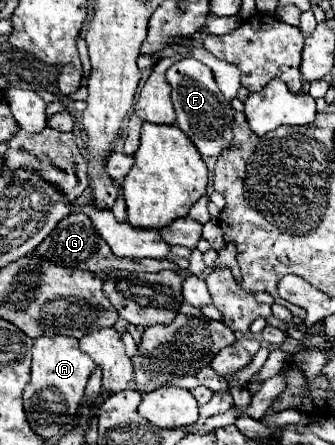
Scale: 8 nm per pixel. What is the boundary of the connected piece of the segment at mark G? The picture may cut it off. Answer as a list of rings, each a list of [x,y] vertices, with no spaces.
[[[70,214],[66,218],[62,218],[58,222],[58,226],[50,232],[50,236],[46,240],[42,240],[42,244],[36,248],[38,256],[44,256],[44,260],[52,262],[52,264],[60,264],[60,266],[68,266],[68,268],[84,268],[90,272],[98,272],[98,270],[112,270],[112,268],[120,268],[120,270],[130,270],[130,272],[160,272],[160,270],[180,270],[174,262],[168,260],[152,260],[152,258],[118,258],[112,256],[112,250],[108,248],[108,244],[104,242],[102,236],[98,236],[94,224],[88,220],[86,214]]]

